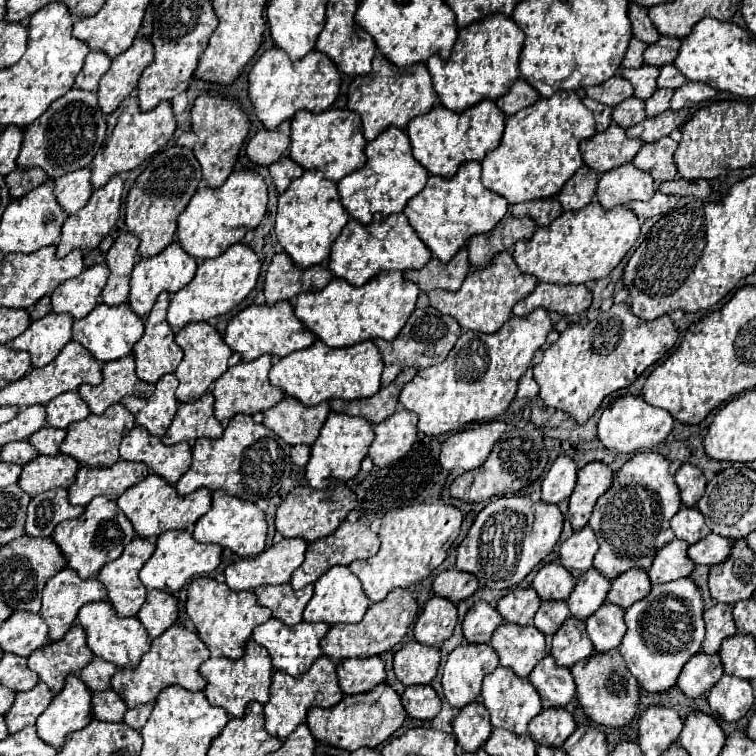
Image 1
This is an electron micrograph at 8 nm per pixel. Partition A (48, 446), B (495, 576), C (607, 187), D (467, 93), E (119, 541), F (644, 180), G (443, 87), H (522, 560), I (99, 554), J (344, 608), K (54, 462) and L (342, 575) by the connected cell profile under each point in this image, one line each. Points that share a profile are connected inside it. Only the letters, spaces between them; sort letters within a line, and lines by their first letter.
A
B H
C F
D G
E I
J L
K

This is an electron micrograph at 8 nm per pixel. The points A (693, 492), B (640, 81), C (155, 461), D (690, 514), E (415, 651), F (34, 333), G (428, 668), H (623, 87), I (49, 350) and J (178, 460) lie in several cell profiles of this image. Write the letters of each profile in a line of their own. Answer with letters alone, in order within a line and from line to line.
A
B
C J
D
E G
F I
H

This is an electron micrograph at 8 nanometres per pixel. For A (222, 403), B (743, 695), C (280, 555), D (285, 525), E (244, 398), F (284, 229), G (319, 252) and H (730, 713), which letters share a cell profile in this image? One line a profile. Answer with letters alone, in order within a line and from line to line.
A E
B H
C
D
F G

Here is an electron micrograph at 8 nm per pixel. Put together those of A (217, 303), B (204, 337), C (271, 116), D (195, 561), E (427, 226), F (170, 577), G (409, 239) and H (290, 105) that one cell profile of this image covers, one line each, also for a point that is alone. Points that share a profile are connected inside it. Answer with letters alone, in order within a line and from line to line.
A
B
C H
D F
E
G

